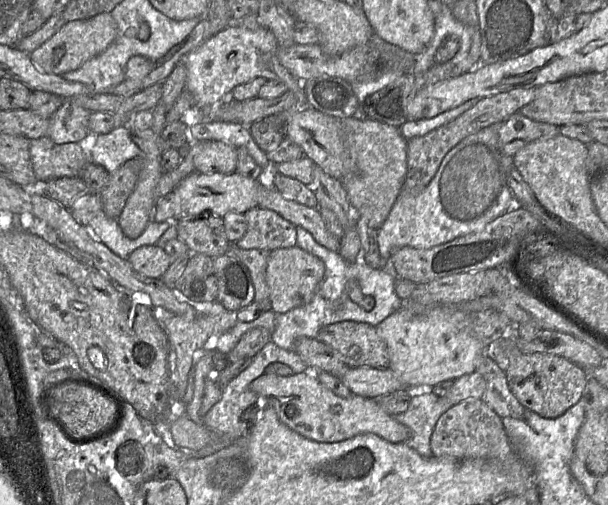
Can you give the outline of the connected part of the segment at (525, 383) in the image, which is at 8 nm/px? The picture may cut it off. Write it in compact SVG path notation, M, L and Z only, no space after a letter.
M522 354L505 371L508 386L526 409L544 418L556 418L575 405L584 394L587 372L568 359L551 354Z

